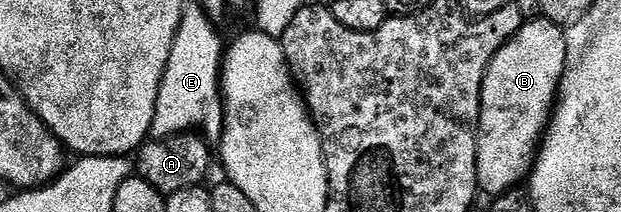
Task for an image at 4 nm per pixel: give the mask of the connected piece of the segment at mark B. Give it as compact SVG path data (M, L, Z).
M543 16L523 24L525 26L517 34L515 31L493 54L484 73L480 129L476 132L476 181L488 196L505 194L531 175L564 75L565 27Z

